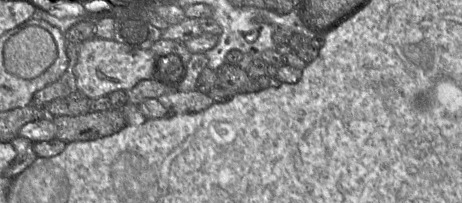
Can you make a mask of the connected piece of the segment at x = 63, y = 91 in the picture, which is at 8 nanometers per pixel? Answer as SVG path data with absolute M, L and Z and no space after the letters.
M67 41L68 67L65 73L56 82L37 91L32 99L32 104L45 106L49 102L66 97L77 91L75 64L78 58L78 48L81 42Z

